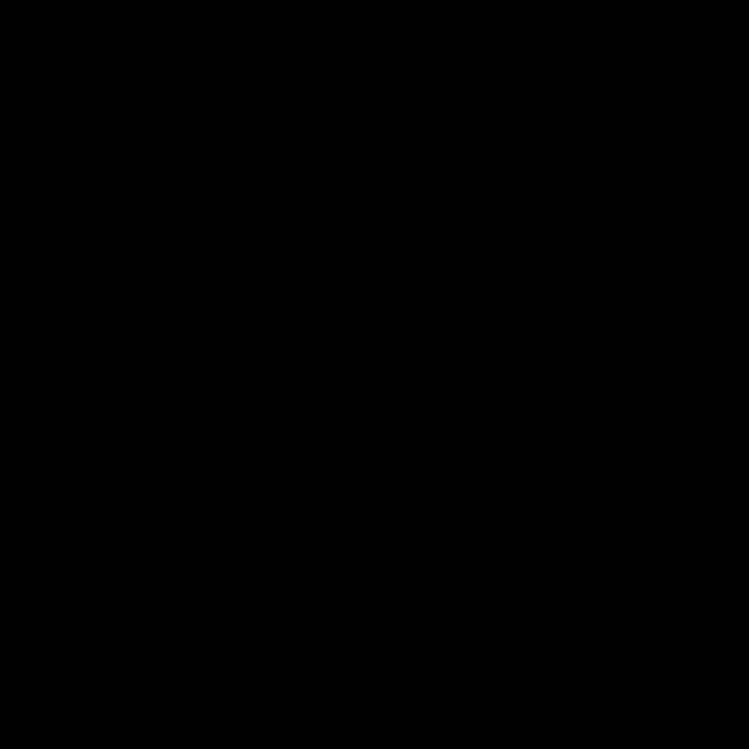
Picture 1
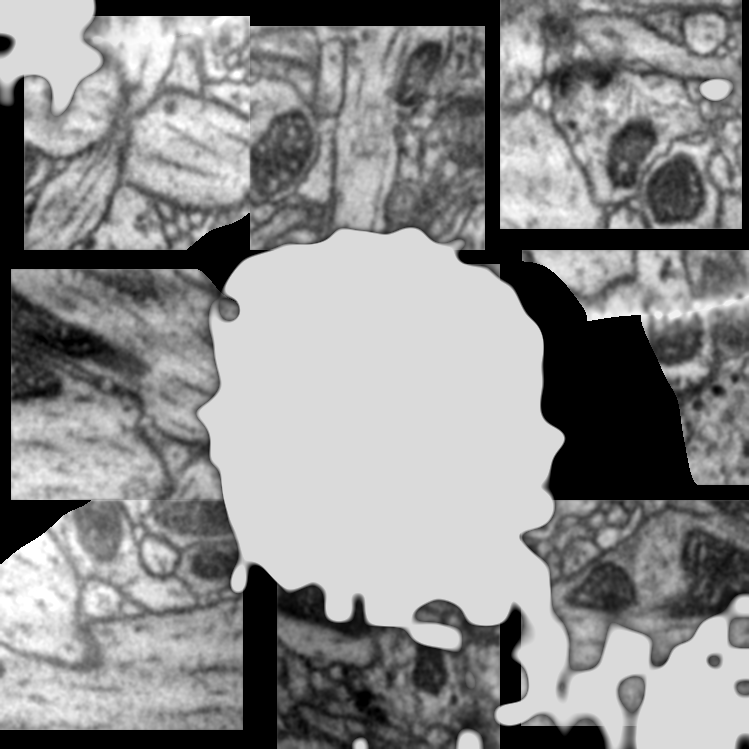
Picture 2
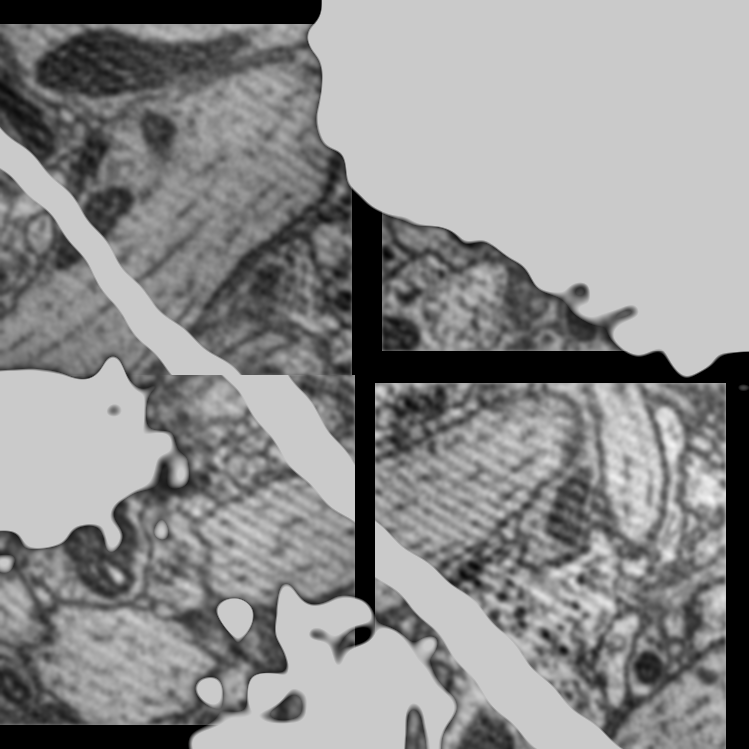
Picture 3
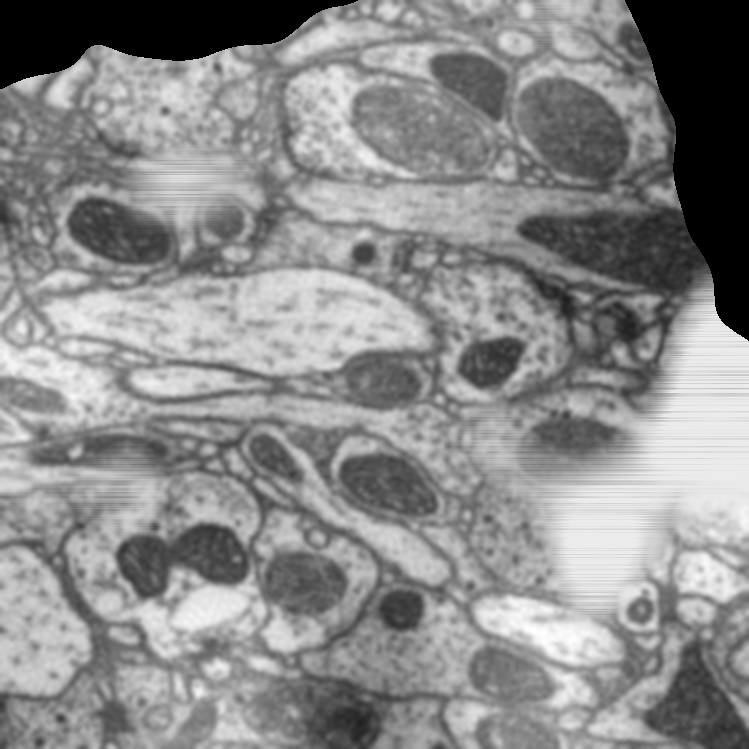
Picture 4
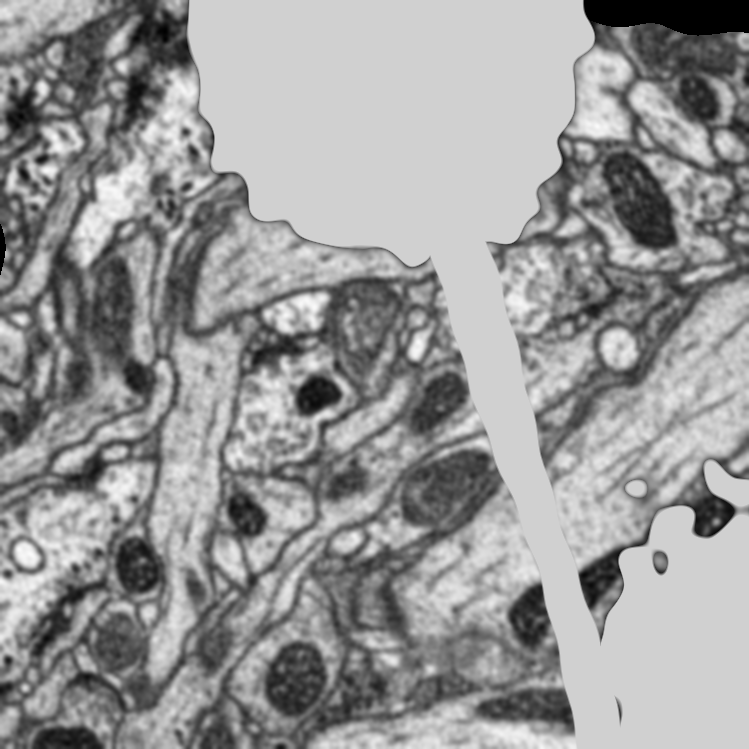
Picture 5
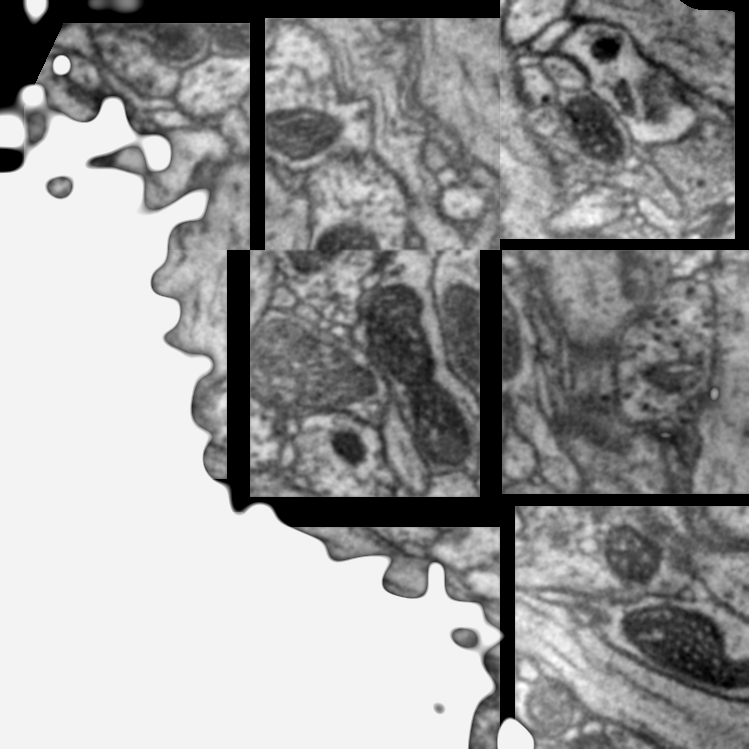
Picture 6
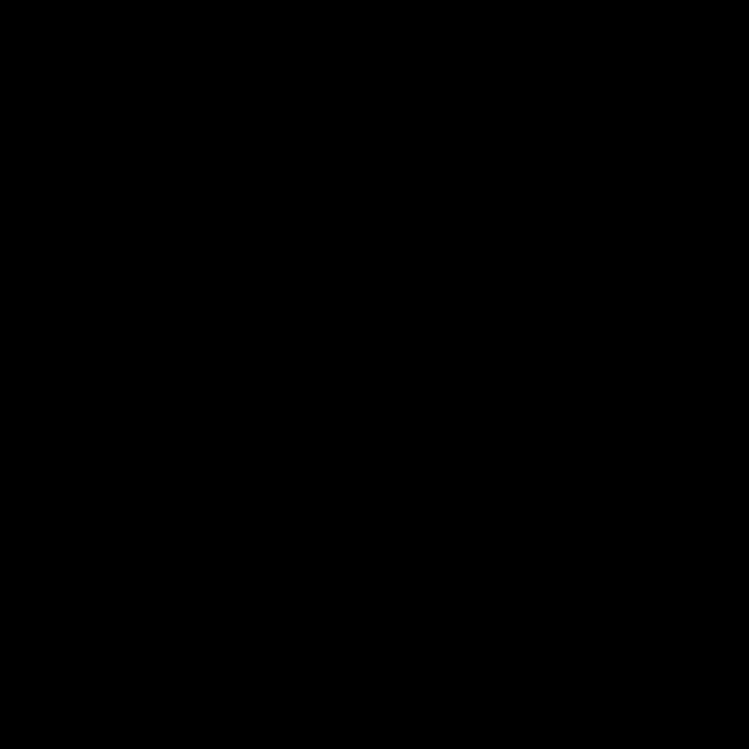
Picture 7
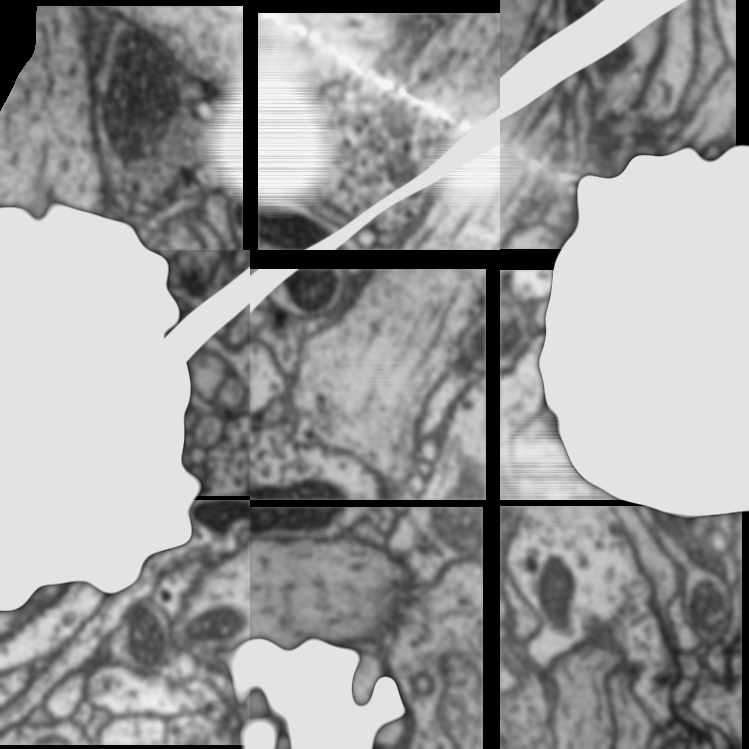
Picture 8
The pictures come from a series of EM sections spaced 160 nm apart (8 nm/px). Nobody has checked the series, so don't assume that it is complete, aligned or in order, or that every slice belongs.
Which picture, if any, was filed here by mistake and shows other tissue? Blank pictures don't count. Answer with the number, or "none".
4

